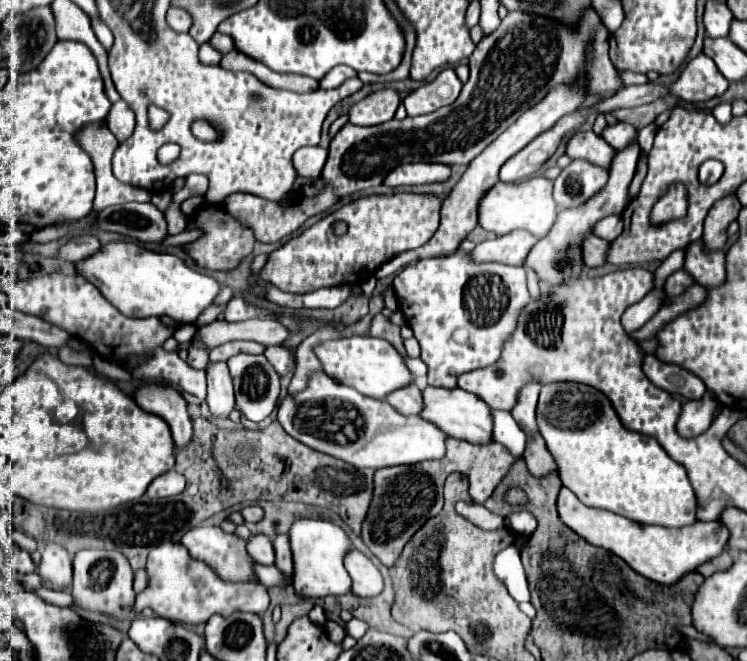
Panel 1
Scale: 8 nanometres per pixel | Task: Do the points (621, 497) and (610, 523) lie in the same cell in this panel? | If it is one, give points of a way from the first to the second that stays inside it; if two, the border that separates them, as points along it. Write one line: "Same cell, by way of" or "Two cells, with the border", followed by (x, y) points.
Two cells, with the border (578, 498), (586, 506), (618, 513), (620, 516), (625, 516), (630, 520), (634, 520), (634, 522), (638, 522), (638, 524), (653, 525)

